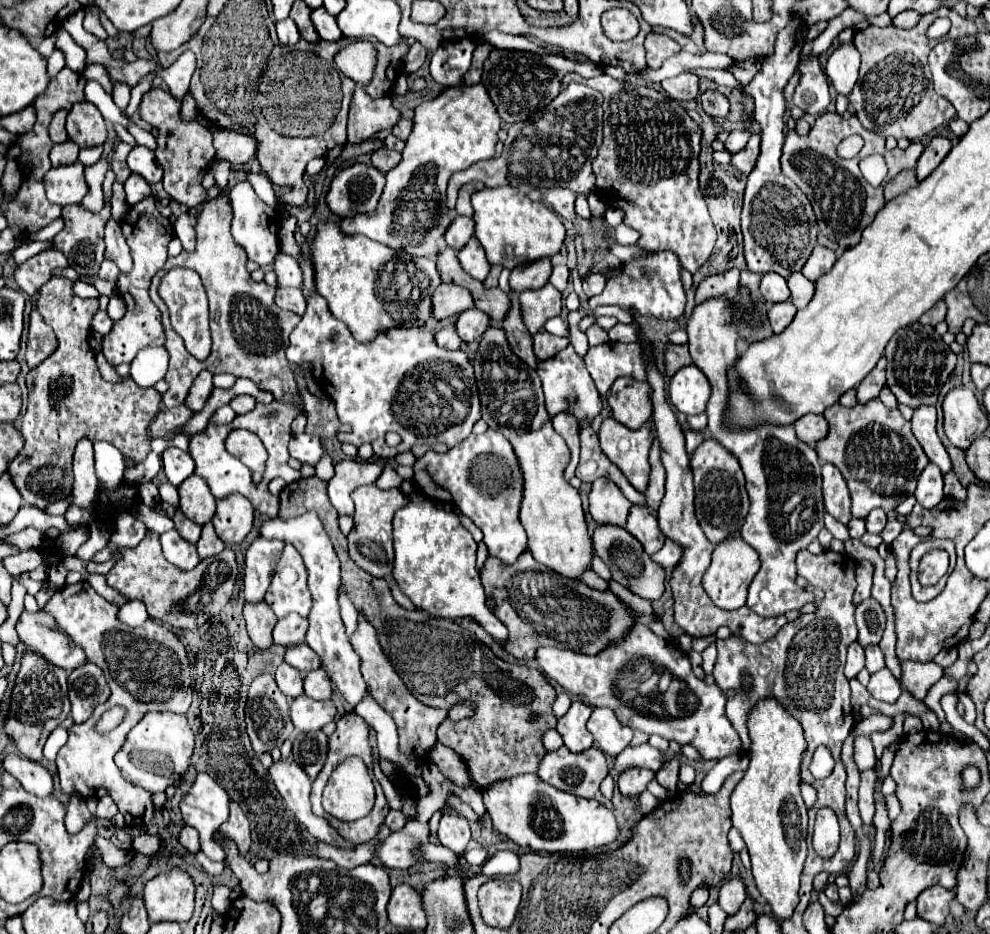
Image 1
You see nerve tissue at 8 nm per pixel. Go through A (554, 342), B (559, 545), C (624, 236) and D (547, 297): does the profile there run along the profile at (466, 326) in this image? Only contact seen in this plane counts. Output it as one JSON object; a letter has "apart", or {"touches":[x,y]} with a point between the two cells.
{"A":"apart","B":{"touches":[483,333]},"C":"apart","D":"apart"}

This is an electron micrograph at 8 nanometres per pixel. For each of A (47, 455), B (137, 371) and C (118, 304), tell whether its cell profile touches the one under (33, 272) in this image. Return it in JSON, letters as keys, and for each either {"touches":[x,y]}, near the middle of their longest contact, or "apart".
{"A":{"touches":[43,285]},"B":"apart","C":"apart"}

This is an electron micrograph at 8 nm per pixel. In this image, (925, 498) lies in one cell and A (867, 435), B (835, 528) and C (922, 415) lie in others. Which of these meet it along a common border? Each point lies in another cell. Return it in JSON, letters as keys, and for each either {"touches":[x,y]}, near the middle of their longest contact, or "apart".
{"A":{"touches":[918,476]},"B":"apart","C":{"touches":[937,467]}}

